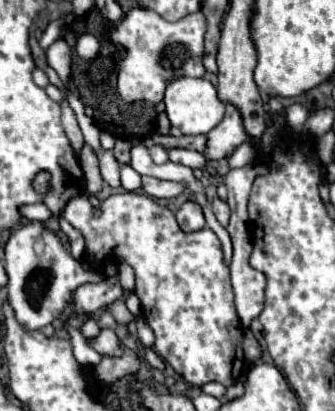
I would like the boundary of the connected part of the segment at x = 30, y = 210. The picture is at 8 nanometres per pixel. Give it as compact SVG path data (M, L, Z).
M43 203L23 205L20 212L24 218L30 221L45 221L52 216L50 210Z

